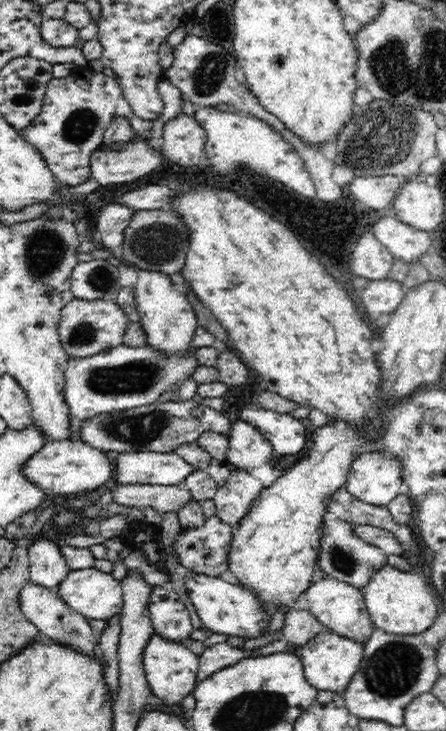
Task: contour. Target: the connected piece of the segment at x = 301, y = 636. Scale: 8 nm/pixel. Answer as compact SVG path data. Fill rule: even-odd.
M292 608L285 614L282 638L290 644L302 646L326 629L327 626L314 618L308 610Z

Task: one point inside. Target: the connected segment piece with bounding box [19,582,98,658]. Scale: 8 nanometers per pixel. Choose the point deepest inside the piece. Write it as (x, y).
(44, 608)

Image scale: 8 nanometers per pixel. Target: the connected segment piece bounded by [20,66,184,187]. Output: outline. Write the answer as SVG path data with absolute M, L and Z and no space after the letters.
M76 66L66 78L49 81L40 114L30 126L20 131L20 134L42 154L60 184L75 187L91 177L91 154L100 148L104 132L115 117L126 119L135 136L148 139L163 136L164 126L181 114L184 94L167 79L162 79L157 89L164 108L157 120L145 120L138 117L124 99L124 93L115 78L110 78L101 71L96 73L87 66Z

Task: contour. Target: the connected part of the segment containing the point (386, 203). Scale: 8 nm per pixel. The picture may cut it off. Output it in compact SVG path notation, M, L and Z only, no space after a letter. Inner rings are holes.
M397 175L356 176L346 194L372 210L390 207L403 180Z

